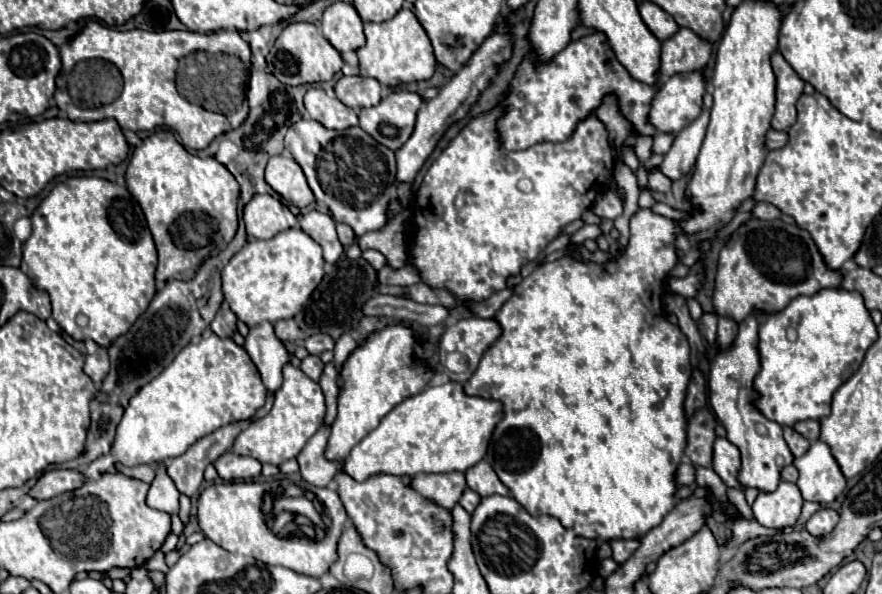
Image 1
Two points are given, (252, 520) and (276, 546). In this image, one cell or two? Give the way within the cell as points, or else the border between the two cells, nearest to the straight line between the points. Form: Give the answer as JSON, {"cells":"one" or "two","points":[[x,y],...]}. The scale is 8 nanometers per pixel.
{"cells":"one","points":[[259,537]]}

